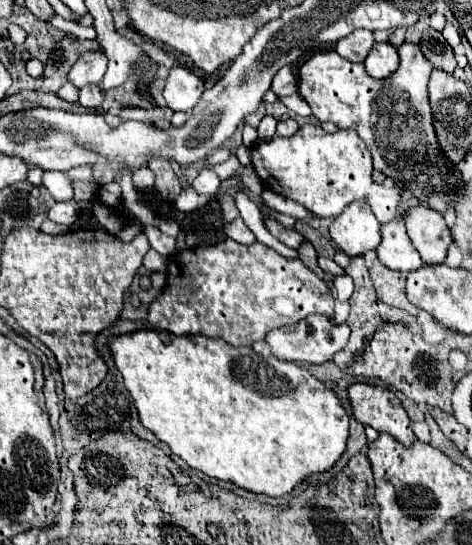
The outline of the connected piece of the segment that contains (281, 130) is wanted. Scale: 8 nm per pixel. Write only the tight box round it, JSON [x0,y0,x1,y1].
[276,118,298,138]

